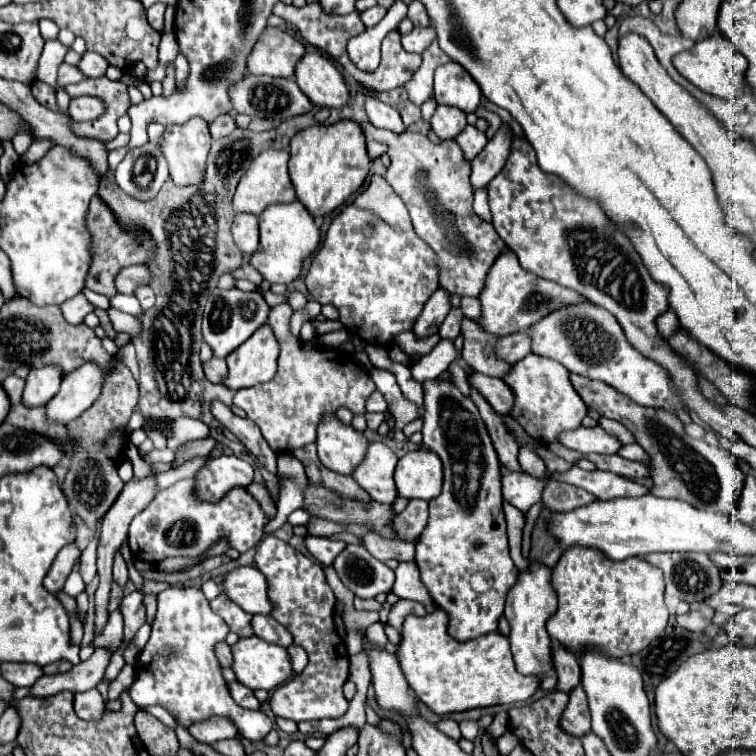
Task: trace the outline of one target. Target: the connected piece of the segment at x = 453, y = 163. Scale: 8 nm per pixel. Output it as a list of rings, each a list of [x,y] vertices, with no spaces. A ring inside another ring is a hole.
[[[360,122],[366,138],[388,144],[390,168],[384,178],[406,204],[416,234],[434,248],[440,258],[440,286],[452,294],[476,296],[482,292],[486,274],[506,248],[492,222],[474,214],[474,190],[470,186],[470,162],[462,158],[462,148],[454,140],[434,144],[418,132],[394,134],[374,128],[370,122]]]

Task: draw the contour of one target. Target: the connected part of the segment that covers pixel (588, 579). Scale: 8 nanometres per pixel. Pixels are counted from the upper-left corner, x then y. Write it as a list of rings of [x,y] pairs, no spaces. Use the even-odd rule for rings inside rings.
[[[570,546],[552,570],[552,586],[558,592],[558,610],[546,622],[548,634],[576,654],[594,646],[608,656],[624,658],[646,648],[668,624],[662,570],[638,556],[610,562],[598,550]]]

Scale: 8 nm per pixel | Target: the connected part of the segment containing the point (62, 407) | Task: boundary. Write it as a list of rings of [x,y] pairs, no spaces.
[[[84,364],[62,380],[60,392],[48,402],[46,418],[56,424],[68,424],[88,410],[100,394],[104,372],[96,364]]]

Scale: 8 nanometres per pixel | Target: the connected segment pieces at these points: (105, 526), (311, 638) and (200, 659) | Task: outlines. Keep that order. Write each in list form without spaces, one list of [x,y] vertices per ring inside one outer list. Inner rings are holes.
[[[148,474],[146,478],[132,478],[130,482],[124,484],[124,490],[122,494],[116,498],[114,506],[108,510],[108,514],[104,516],[102,520],[102,532],[100,532],[100,542],[98,542],[98,576],[100,576],[100,584],[98,584],[98,590],[96,590],[96,620],[94,620],[94,634],[98,636],[106,622],[108,622],[108,600],[110,600],[110,584],[112,584],[112,558],[114,558],[114,552],[120,548],[120,544],[126,540],[128,536],[128,526],[132,522],[132,518],[142,512],[148,502],[156,496],[158,492],[158,486],[156,486],[156,474]]]
[[[270,534],[264,536],[258,544],[254,566],[258,566],[258,570],[268,580],[270,600],[274,602],[272,616],[292,632],[294,644],[302,646],[310,658],[302,674],[296,674],[290,682],[274,690],[274,694],[270,696],[272,712],[280,718],[290,718],[294,722],[344,716],[348,710],[348,700],[342,694],[342,684],[348,678],[350,656],[344,640],[334,628],[336,596],[328,586],[324,568],[316,560],[304,556],[290,544]]]
[[[168,588],[158,594],[158,616],[152,624],[152,636],[144,650],[136,658],[136,680],[130,686],[130,696],[138,706],[162,706],[166,708],[184,728],[190,728],[194,722],[204,722],[210,718],[228,718],[238,728],[238,734],[250,742],[262,740],[272,728],[274,720],[268,718],[264,712],[244,710],[230,698],[230,690],[222,676],[220,662],[216,658],[216,644],[224,642],[228,636],[226,622],[212,612],[210,602],[202,594],[200,588]]]

